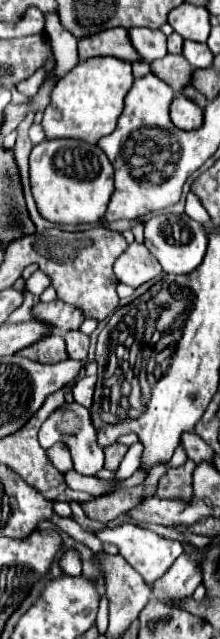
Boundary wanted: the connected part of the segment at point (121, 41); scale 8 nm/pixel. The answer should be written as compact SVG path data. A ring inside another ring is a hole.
M108 28L98 34L80 38L78 52L80 52L80 60L92 58L92 56L114 56L128 62L138 60L138 54L134 54L134 48L130 46L130 40L128 40L128 32L124 28Z

